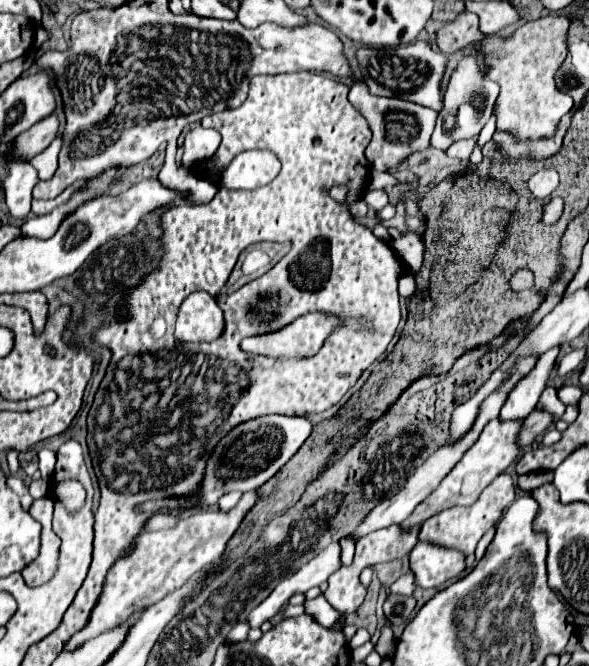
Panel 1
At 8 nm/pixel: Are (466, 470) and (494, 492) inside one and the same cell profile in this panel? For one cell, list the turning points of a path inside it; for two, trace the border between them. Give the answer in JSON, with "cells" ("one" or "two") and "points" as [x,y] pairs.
{"cells":"two","points":[[420,527],[426,520],[444,510],[449,510],[456,506],[474,504],[480,497],[482,490],[492,480],[495,480],[506,471]]}

